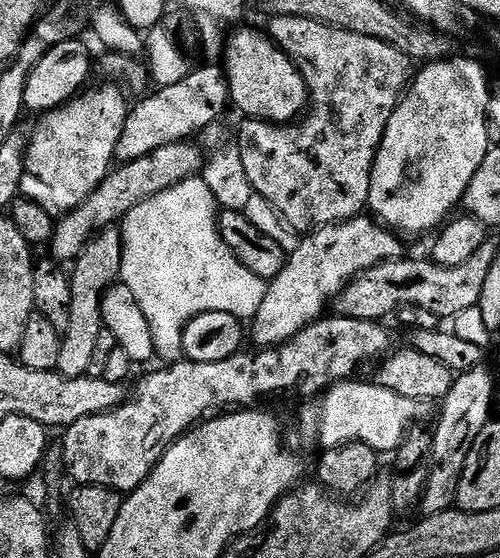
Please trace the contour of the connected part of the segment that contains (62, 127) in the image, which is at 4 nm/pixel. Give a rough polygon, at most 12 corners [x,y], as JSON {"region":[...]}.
{"region":[[115,83],[43,113],[20,191],[81,208],[113,167],[129,97]]}

